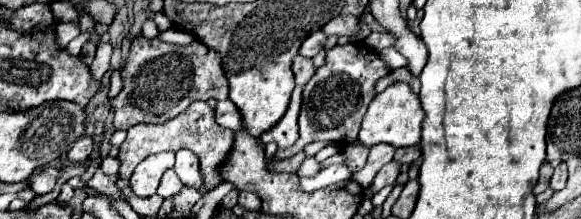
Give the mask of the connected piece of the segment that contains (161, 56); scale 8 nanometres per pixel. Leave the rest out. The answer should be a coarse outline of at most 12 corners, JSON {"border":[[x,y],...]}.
{"border":[[139,36],[111,102],[117,130],[229,96],[221,56]]}

